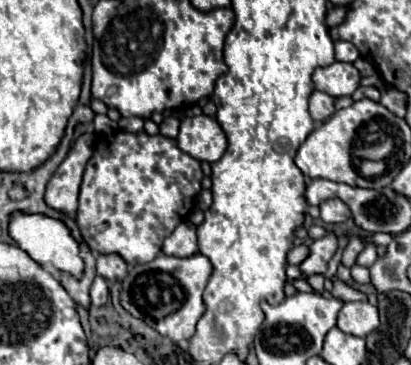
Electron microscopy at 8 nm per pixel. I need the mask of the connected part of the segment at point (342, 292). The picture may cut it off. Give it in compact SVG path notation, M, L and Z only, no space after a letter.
M337 274L331 277L331 281L334 285L332 295L335 298L338 298L344 302L363 301L368 299L366 295L354 290L349 285L347 285L343 280L338 277Z

